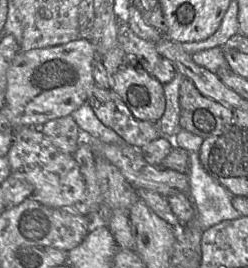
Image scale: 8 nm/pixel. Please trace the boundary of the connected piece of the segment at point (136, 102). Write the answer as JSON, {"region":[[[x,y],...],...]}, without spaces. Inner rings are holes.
{"region":[[[120,45],[102,55],[102,61],[112,78],[112,90],[123,100],[133,116],[143,121],[159,122],[166,107],[164,84],[136,65],[135,60],[129,58]]]}

